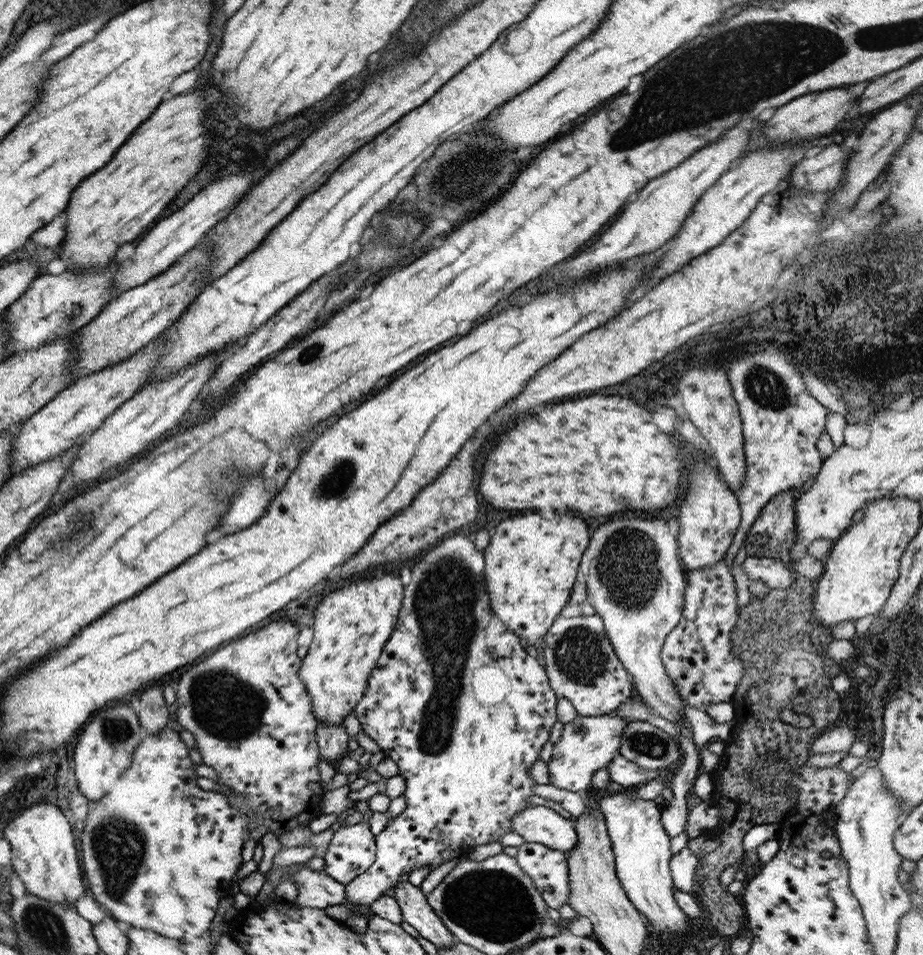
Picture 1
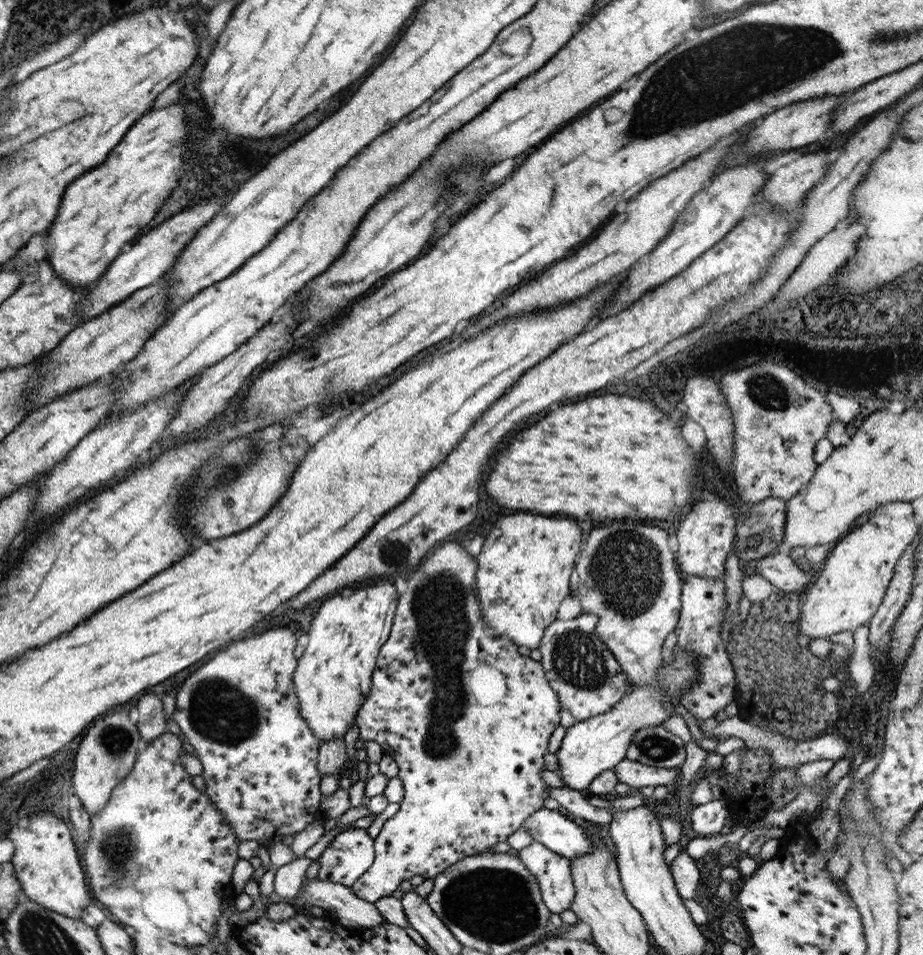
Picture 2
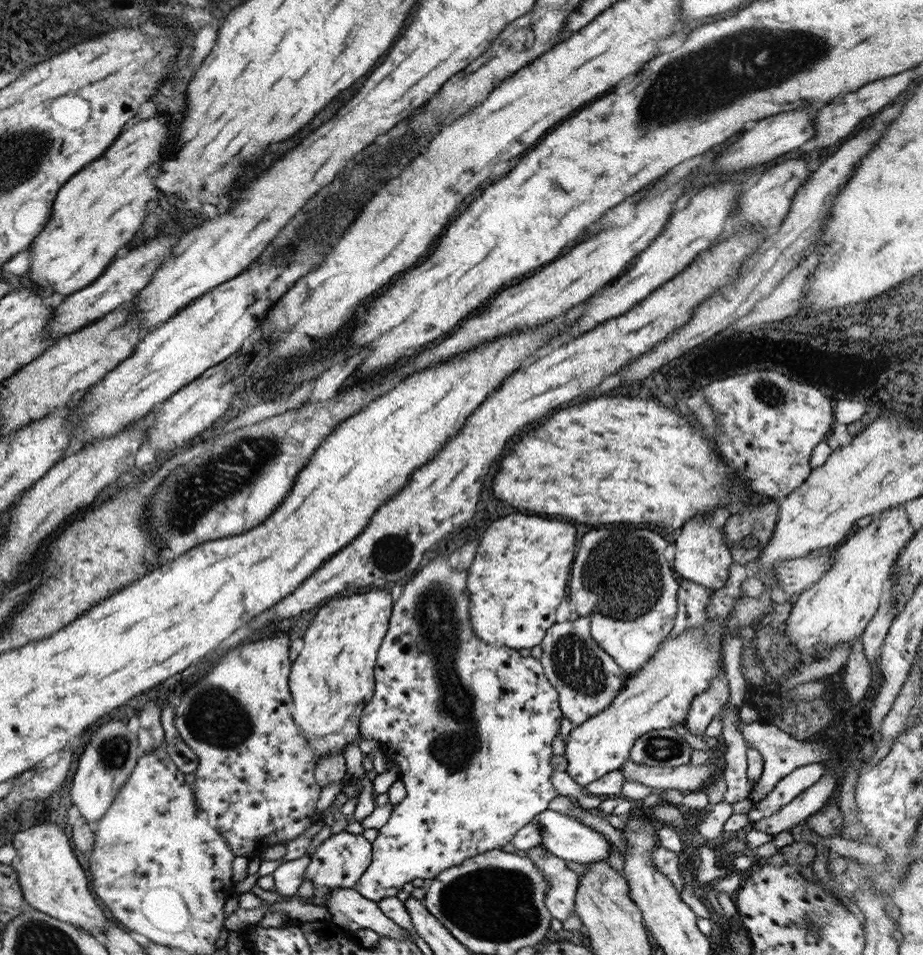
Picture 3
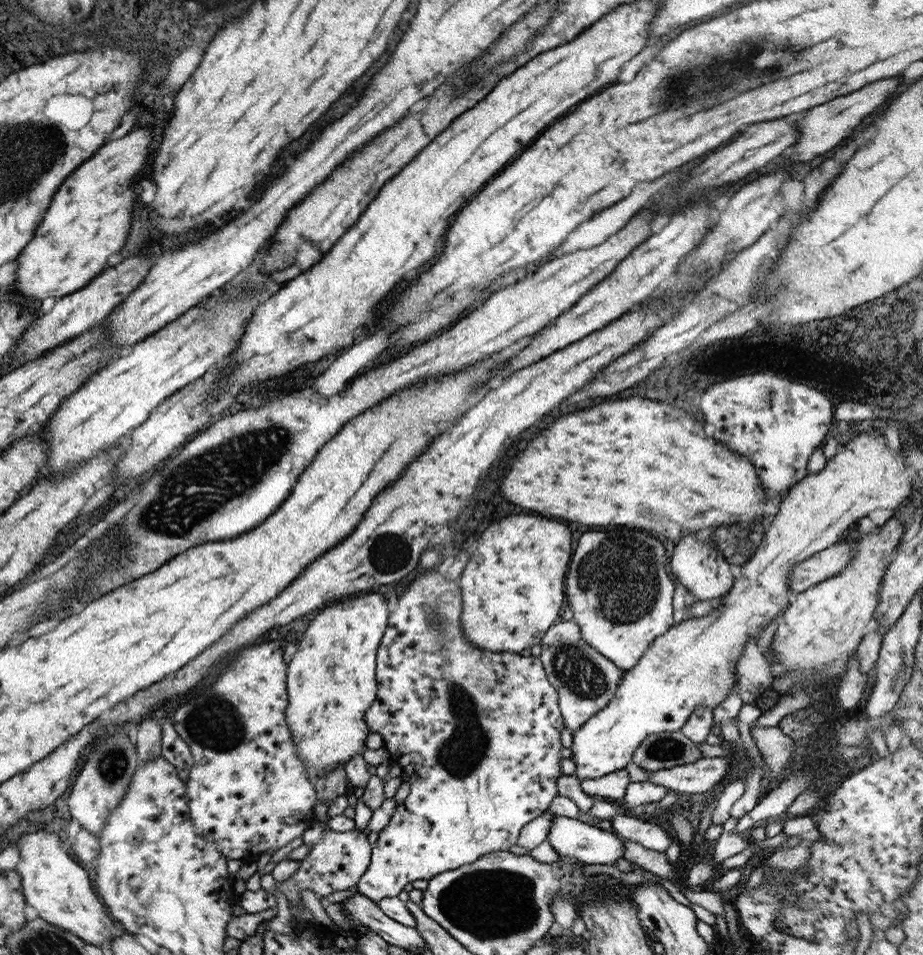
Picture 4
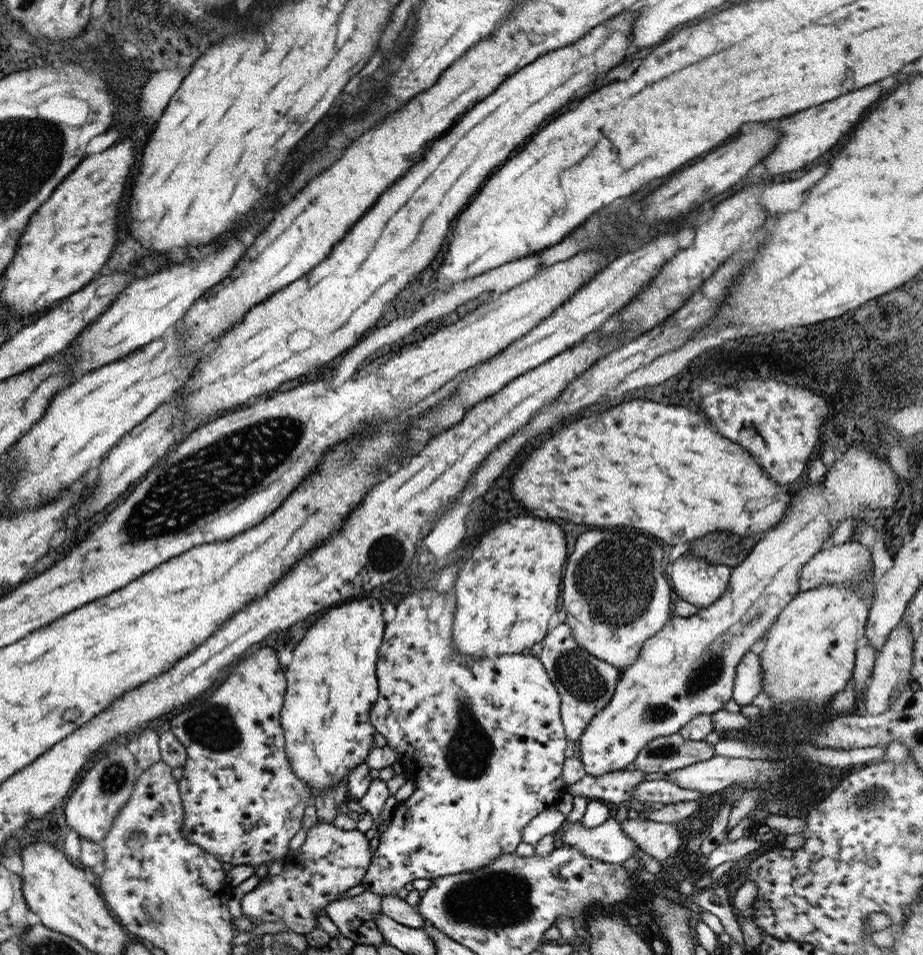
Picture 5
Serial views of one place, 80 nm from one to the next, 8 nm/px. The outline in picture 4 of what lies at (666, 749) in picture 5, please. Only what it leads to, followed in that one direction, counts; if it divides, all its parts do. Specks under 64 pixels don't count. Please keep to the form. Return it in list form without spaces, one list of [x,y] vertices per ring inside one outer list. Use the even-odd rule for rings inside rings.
[[[677,730],[675,732],[658,732],[645,737],[633,751],[630,762],[649,774],[663,770],[663,768],[691,764],[701,757],[703,757],[702,752],[700,752],[697,743],[691,742]]]

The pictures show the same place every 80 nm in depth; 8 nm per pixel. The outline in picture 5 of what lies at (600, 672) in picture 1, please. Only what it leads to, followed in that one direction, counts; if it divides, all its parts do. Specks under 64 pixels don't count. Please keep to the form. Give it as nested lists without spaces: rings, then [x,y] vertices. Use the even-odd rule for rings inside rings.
[[[565,622],[559,623],[540,642],[541,654],[538,660],[559,696],[559,713],[564,733],[569,740],[575,742],[591,718],[612,698],[619,678],[617,668],[581,650],[571,638],[571,628]]]

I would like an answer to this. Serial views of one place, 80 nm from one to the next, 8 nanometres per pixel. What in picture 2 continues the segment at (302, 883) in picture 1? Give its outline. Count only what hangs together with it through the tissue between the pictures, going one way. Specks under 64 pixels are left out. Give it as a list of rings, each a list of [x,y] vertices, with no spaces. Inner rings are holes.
[[[317,877],[301,885],[298,906],[300,908],[304,906],[317,906],[322,908],[323,911],[334,914],[333,920],[335,922],[353,931],[355,931],[357,926],[361,926],[363,929],[372,929],[381,923],[387,923],[385,919],[379,915],[379,911],[373,906],[373,903],[365,902],[357,898],[351,892],[350,887],[328,880],[319,880]]]

